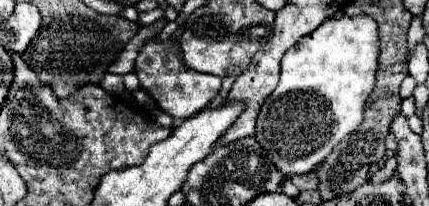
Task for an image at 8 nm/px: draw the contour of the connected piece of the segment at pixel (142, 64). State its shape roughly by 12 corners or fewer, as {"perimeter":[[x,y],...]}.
{"perimeter":[[145,41],[141,89],[177,119],[205,109],[219,77],[185,67],[179,41]]}

